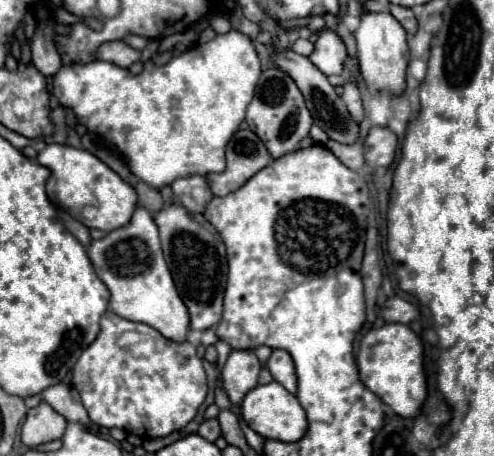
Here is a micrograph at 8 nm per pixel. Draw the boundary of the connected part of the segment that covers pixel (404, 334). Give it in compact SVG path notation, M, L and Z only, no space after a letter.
M385 323L379 329L371 329L361 339L361 349L357 353L357 367L361 381L397 415L413 419L421 413L427 399L427 381L423 369L423 345L409 325Z

